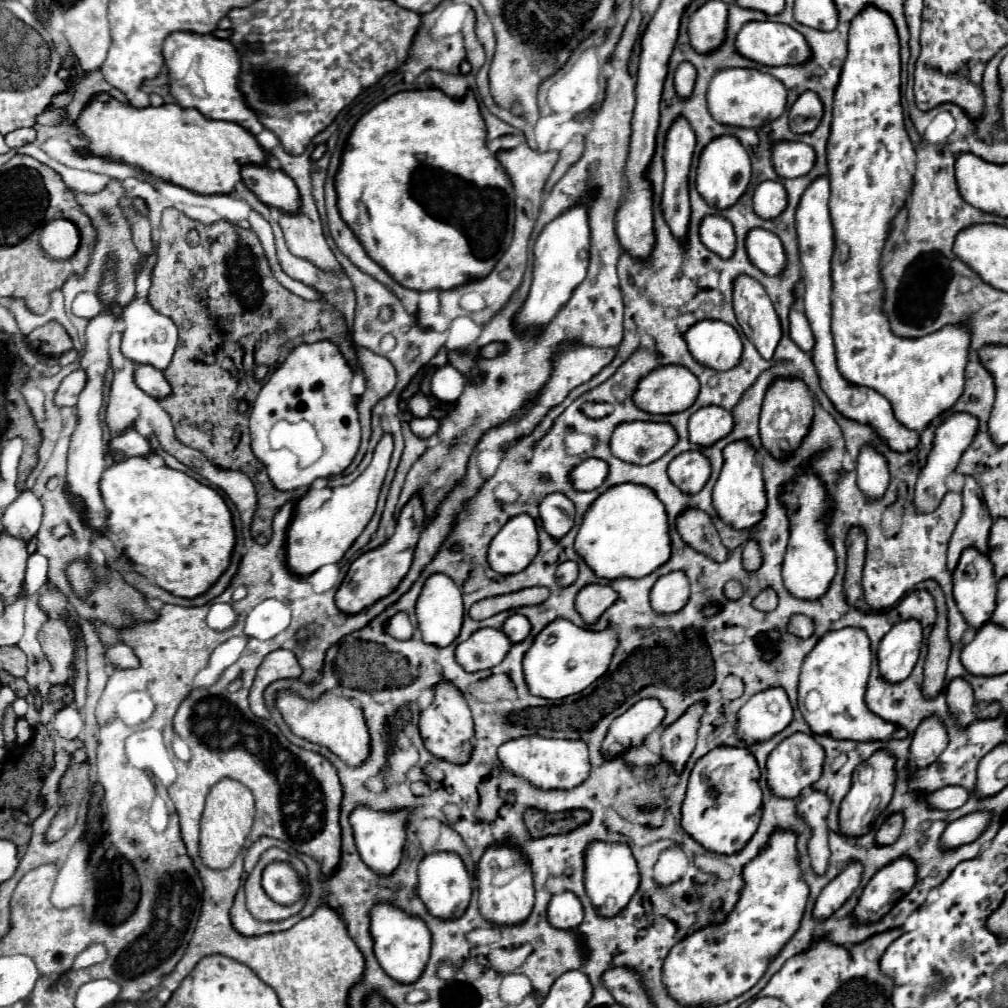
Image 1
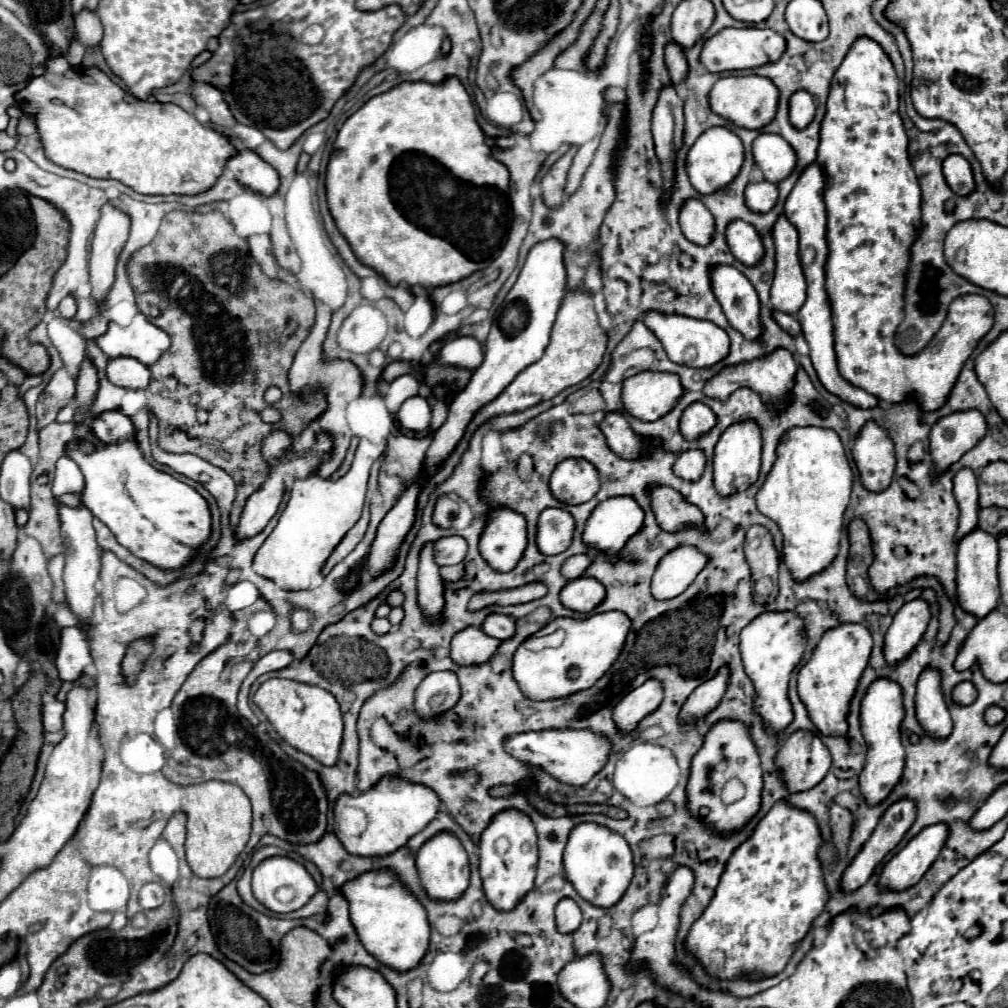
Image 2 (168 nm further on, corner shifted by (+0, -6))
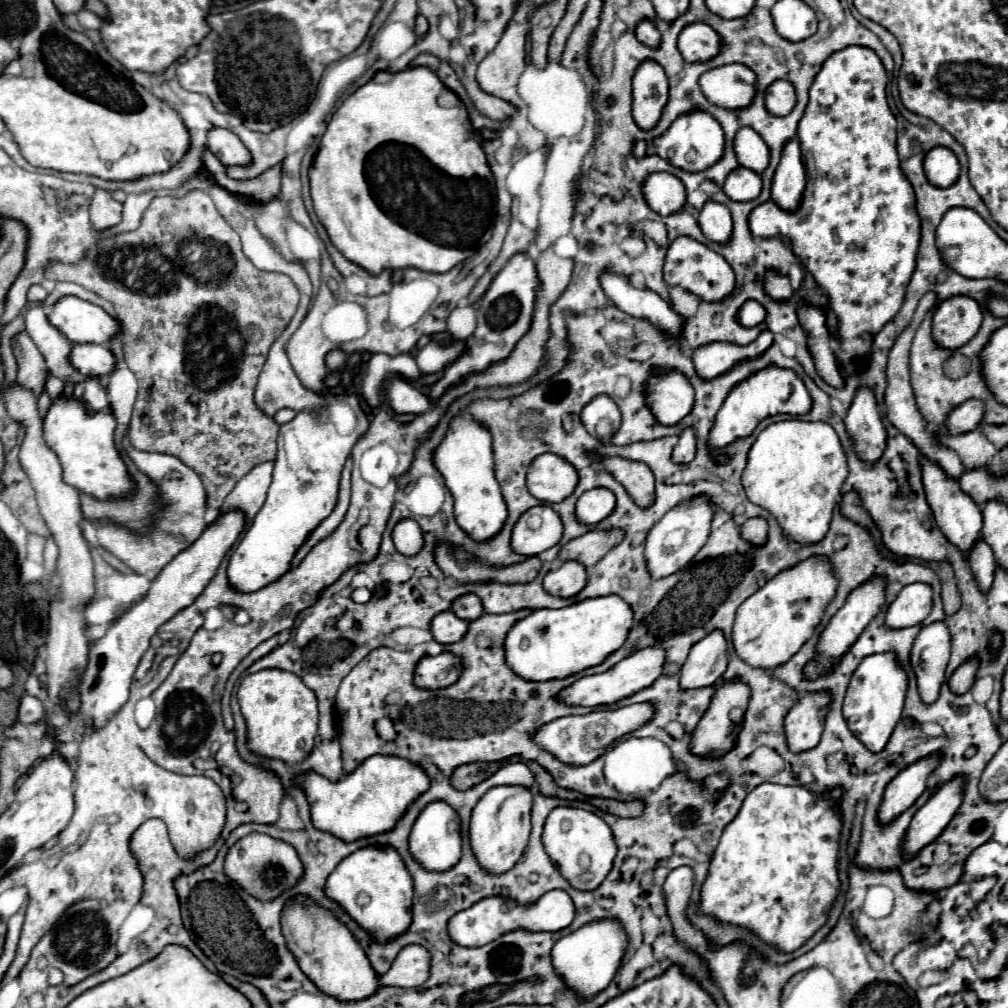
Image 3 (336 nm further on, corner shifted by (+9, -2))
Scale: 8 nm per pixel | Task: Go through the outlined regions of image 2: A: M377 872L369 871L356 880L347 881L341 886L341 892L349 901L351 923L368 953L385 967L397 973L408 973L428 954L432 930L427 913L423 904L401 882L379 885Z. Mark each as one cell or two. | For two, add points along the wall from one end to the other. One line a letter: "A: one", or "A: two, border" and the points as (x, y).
A: one

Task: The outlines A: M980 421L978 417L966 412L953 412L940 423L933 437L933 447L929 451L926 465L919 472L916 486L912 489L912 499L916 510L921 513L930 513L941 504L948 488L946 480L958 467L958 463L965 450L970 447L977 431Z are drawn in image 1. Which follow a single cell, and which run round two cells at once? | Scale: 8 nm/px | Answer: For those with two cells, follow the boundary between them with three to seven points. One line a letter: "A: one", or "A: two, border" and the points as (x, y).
A: one

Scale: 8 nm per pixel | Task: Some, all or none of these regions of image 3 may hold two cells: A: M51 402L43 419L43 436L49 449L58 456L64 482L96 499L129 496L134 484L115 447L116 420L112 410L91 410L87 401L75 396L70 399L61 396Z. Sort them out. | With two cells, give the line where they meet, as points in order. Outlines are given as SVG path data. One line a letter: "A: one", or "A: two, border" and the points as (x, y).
A: one

